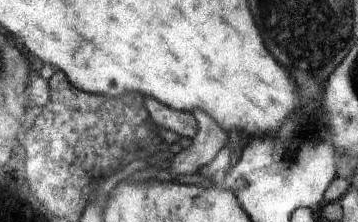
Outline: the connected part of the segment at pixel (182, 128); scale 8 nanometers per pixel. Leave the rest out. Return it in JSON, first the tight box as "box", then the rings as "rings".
{"box":[143,96,198,141],"rings":[[[143,96],[143,105],[145,105],[148,116],[157,126],[169,129],[179,136],[185,136],[188,141],[197,134],[198,123],[192,113],[173,110],[153,97]]]}

